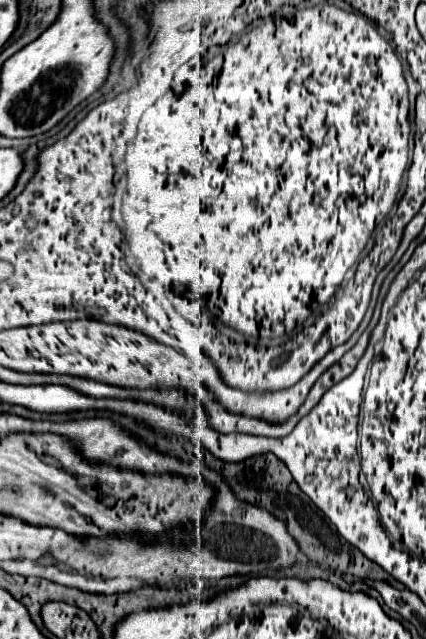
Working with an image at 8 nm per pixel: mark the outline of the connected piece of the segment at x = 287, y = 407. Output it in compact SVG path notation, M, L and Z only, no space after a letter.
M343 344L337 346L337 348L333 348L331 354L327 354L327 356L325 356L303 380L299 380L293 388L283 390L283 392L275 392L275 394L239 394L239 390L227 388L227 386L221 382L219 374L215 374L213 368L211 368L211 370L201 370L201 380L203 380L203 386L207 386L207 390L215 396L215 400L217 400L227 412L231 412L231 414L241 414L241 416L247 416L247 418L259 418L259 420L265 420L265 422L271 422L271 424L281 424L281 422L285 422L289 416L293 416L293 414L299 410L299 406L305 402L307 394L311 392L313 384L317 382L317 378L319 378L325 370L329 370L333 364L337 364L347 350L349 350L349 346L345 348Z

